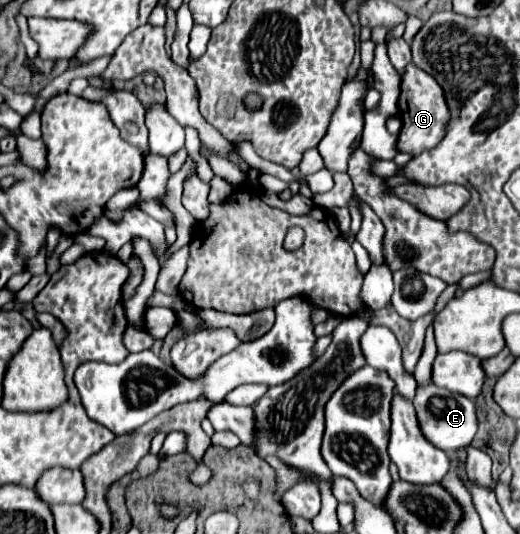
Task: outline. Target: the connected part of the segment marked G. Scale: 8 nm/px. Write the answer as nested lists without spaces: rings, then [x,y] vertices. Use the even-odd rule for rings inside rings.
[[[415,65],[405,67],[403,77],[401,77],[401,97],[399,97],[399,113],[403,119],[403,127],[399,133],[399,151],[419,155],[421,151],[433,149],[443,137],[445,137],[445,127],[449,121],[449,109],[445,105],[445,95],[443,89],[437,85],[437,81],[421,71]]]

